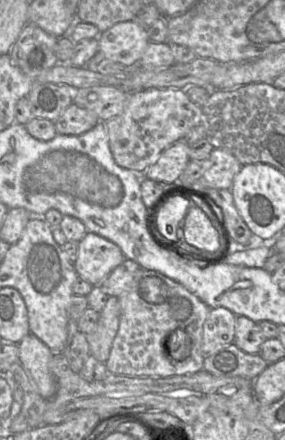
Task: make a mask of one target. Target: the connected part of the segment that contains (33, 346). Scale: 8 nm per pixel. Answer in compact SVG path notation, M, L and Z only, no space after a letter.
M32 333L27 334L18 347L19 361L36 384L38 393L43 398L54 396L58 391L58 383L49 369L54 352Z

